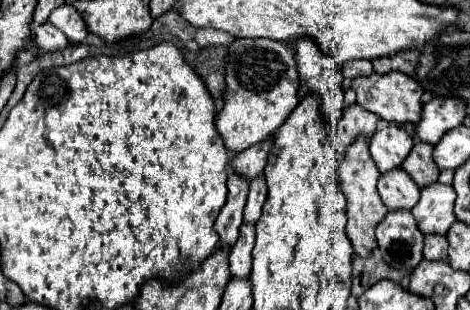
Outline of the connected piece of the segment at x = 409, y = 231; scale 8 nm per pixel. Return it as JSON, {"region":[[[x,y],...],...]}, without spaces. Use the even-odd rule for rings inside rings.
{"region":[[[410,211],[388,213],[376,227],[378,249],[382,259],[396,269],[414,269],[422,261],[424,235],[420,233]]]}

